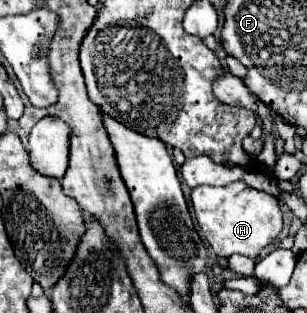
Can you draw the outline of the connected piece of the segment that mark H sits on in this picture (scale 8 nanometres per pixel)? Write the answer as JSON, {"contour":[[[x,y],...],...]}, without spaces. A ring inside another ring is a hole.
{"contour":[[[243,180],[231,182],[227,186],[197,186],[191,192],[191,202],[207,242],[221,258],[227,258],[231,254],[257,258],[263,248],[275,242],[283,228],[277,198],[247,186]]]}

